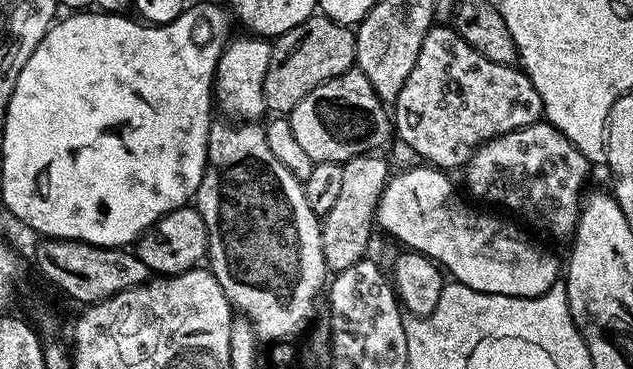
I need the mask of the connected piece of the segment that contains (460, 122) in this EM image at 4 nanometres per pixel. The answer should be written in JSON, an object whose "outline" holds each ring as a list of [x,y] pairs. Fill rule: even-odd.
{"outline":[[[431,26],[428,34],[424,34],[424,46],[420,46],[416,66],[412,66],[412,74],[408,74],[404,90],[400,90],[392,105],[392,128],[397,139],[399,136],[416,155],[423,156],[427,165],[439,170],[461,169],[484,142],[539,123],[543,119],[542,103],[540,94],[536,94],[536,86],[532,86],[521,67],[492,62],[468,46],[453,27],[438,27]]]}

